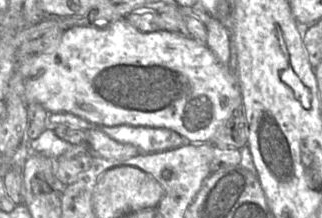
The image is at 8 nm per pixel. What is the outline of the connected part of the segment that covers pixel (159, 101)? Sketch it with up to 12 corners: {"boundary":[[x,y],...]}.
{"boundary":[[125,17],[20,66],[26,103],[210,143],[242,105],[205,44]]}

